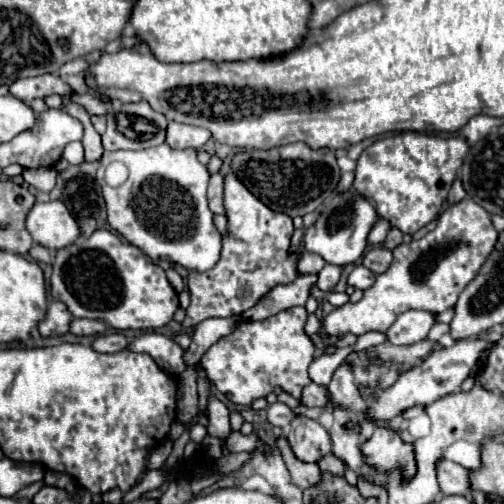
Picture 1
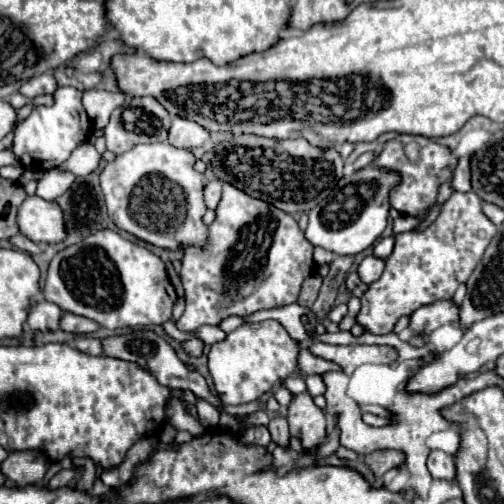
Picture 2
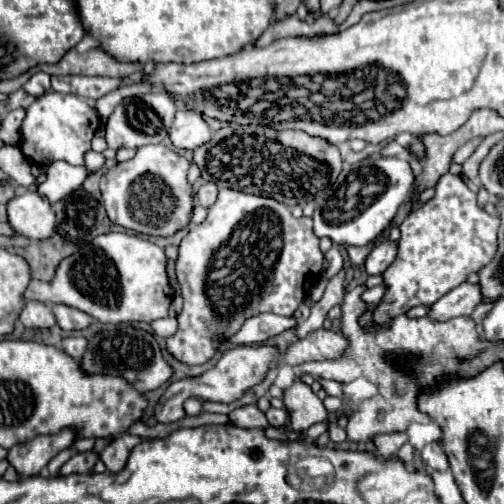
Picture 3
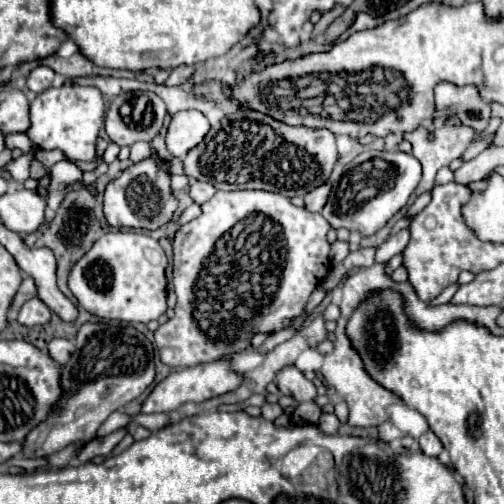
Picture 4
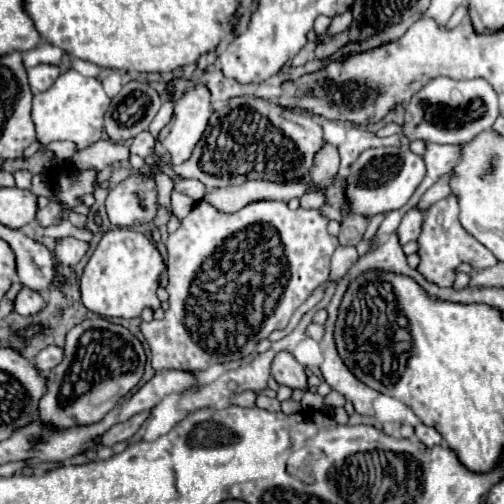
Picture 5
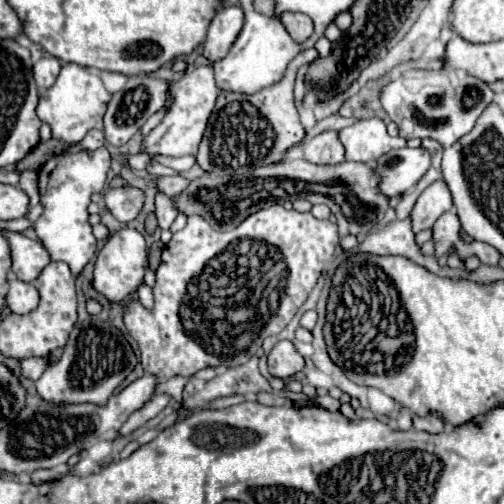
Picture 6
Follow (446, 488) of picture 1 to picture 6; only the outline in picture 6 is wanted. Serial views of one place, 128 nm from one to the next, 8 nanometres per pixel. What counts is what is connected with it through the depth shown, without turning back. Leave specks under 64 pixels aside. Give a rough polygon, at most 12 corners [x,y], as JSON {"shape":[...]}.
{"shape":[[436,414],[414,418],[414,428],[440,434],[444,422]]}

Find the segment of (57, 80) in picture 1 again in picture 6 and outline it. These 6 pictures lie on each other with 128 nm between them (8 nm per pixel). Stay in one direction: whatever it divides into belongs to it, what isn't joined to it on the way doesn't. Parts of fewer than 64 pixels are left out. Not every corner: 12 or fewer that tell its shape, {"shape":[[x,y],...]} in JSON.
{"shape":[[54,56],[34,64],[34,80],[48,90],[60,74],[60,60]]}

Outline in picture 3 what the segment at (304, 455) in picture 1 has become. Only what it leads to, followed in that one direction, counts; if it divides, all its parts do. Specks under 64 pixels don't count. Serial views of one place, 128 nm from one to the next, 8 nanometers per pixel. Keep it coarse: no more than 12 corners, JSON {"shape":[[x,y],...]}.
{"shape":[[300,380],[282,400],[294,432],[324,422],[328,410]]}

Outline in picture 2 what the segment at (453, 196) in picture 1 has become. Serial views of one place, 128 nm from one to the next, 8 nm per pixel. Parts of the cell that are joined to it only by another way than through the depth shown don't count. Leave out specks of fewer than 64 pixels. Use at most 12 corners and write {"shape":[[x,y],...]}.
{"shape":[[470,156],[460,158],[452,190],[470,190]]}

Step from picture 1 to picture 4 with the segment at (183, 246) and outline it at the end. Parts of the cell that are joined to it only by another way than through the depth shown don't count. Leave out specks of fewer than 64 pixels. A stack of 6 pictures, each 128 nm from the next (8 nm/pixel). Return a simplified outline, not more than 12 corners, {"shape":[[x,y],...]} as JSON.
{"shape":[[144,158],[110,180],[114,228],[158,230],[178,208],[170,162]]}

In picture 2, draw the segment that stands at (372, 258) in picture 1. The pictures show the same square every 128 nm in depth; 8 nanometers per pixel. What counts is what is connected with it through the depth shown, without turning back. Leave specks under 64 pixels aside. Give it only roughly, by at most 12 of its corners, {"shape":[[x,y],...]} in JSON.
{"shape":[[394,236],[374,246],[374,256],[386,260],[394,248]]}

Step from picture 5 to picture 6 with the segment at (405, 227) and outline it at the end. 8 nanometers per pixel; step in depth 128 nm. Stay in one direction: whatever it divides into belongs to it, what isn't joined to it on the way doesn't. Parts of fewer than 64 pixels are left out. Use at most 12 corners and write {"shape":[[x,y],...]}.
{"shape":[[438,180],[410,212],[414,234],[452,210],[448,186]]}

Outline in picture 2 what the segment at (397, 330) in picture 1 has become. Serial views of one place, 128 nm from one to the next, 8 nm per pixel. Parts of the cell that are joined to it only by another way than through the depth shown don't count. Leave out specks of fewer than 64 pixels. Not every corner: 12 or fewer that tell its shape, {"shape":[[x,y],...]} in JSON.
{"shape":[[440,300],[410,314],[408,328],[430,334],[458,320],[452,300]]}

